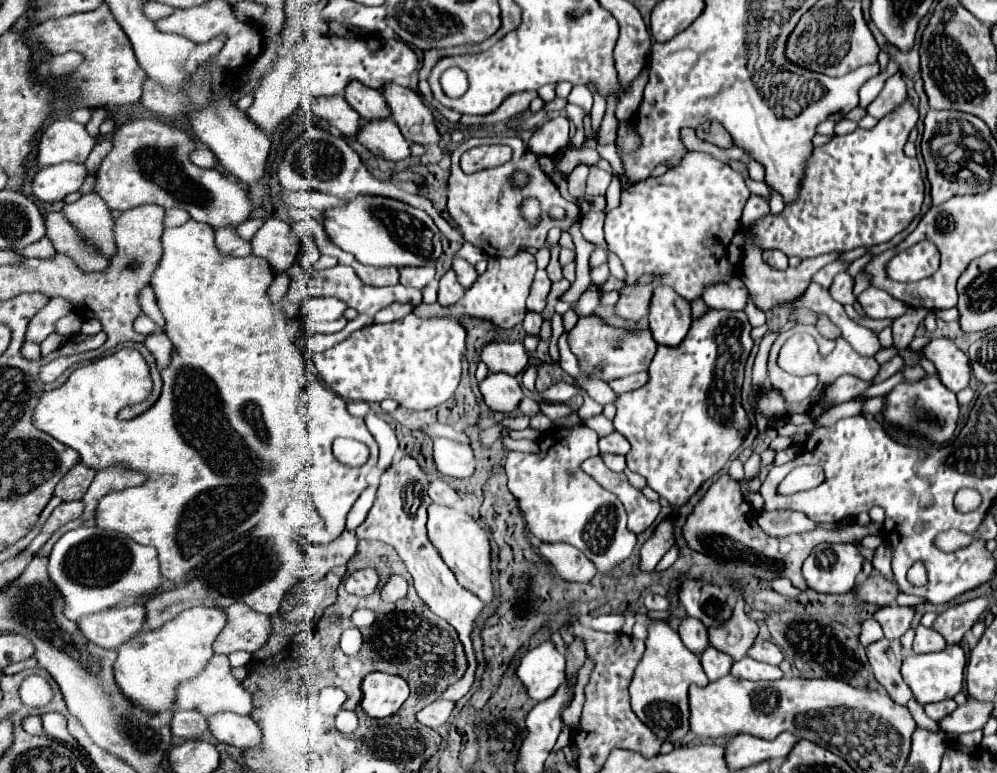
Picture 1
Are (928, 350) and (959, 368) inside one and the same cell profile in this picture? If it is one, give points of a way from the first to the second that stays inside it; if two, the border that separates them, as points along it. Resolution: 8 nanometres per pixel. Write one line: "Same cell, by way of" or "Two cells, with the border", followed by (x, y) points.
Same cell, by way of (943, 361)

